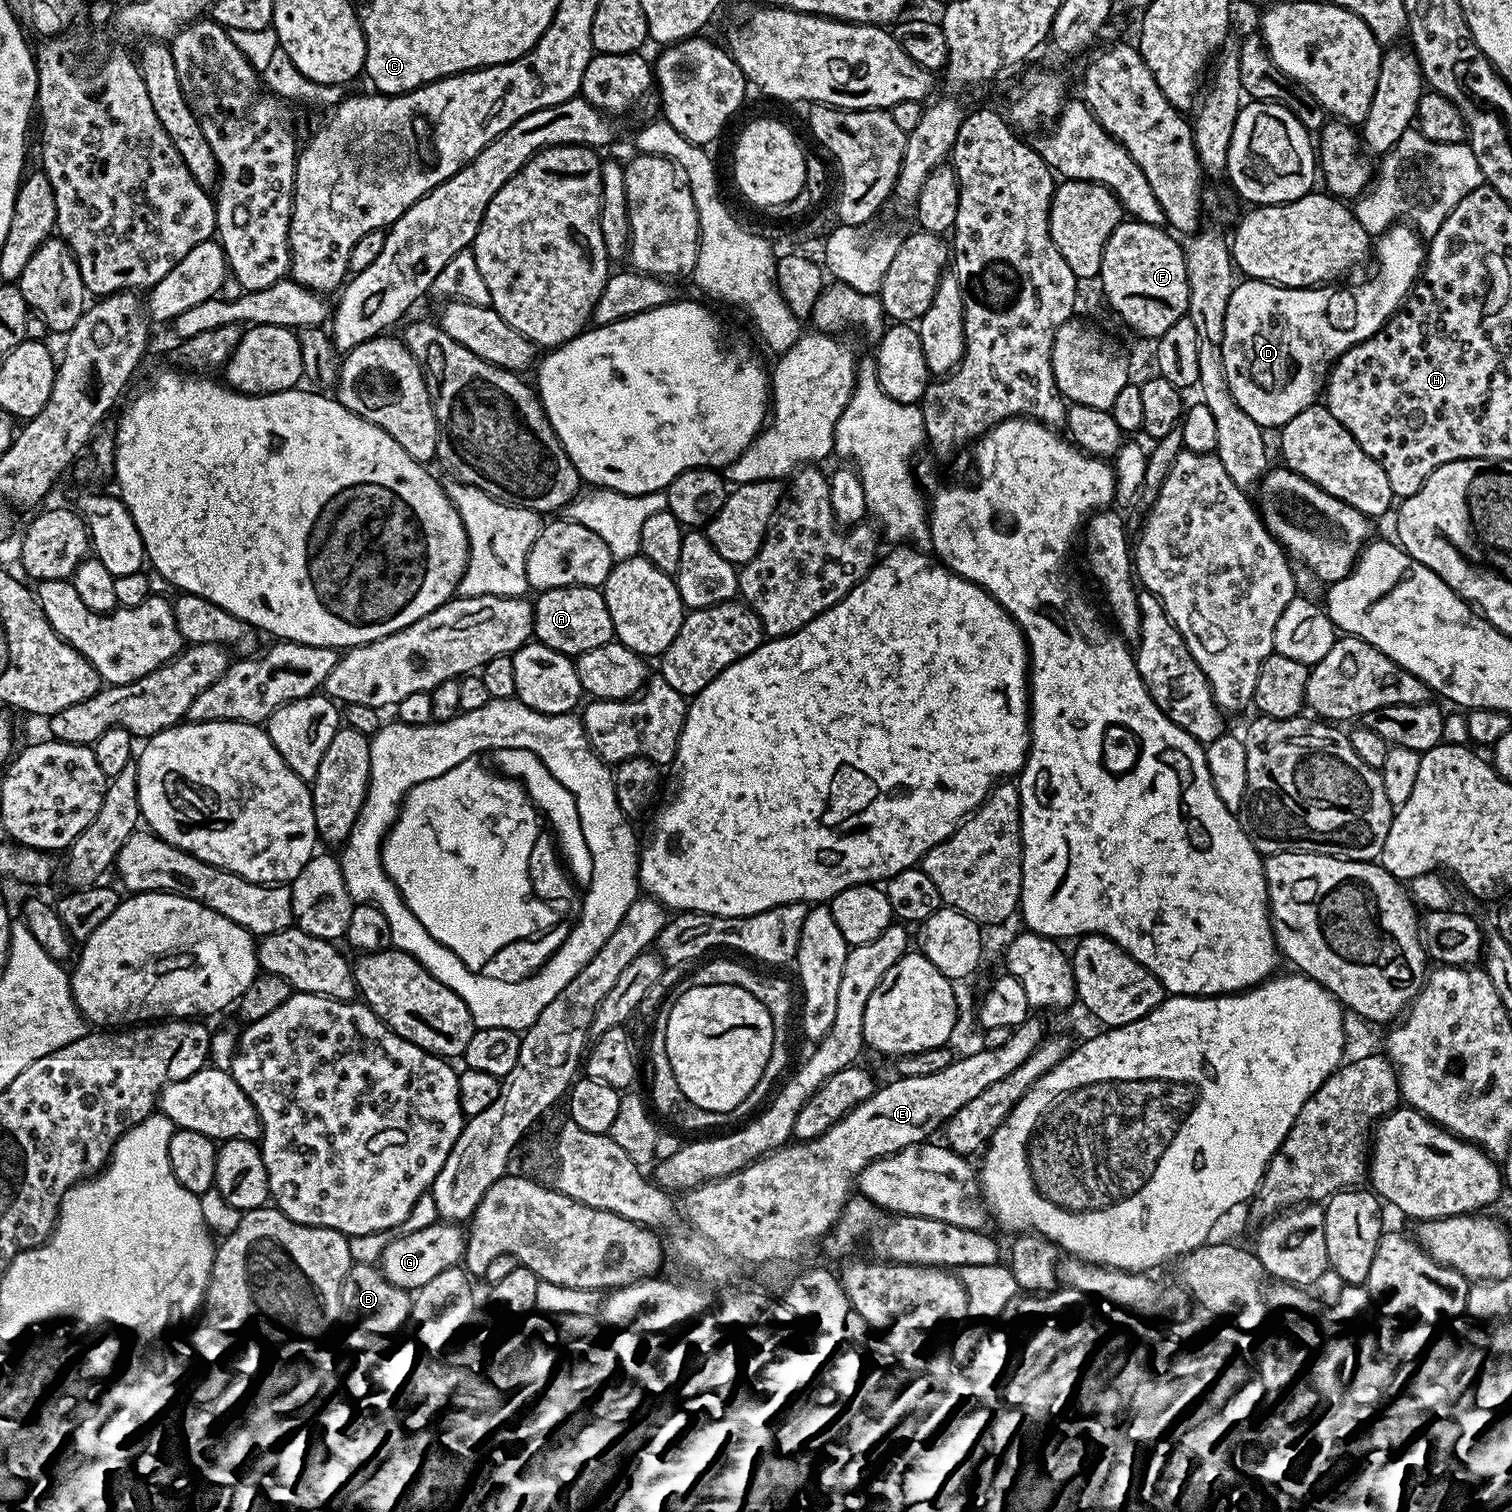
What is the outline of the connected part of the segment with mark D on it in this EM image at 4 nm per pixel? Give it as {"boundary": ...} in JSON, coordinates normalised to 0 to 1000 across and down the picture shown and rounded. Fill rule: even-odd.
{"boundary":[[[924,147],[915,153],[915,155],[909,159],[909,172],[910,169],[910,181],[905,185],[902,185],[899,190],[894,188],[892,190],[884,190],[886,189],[871,189],[870,190],[849,190],[847,188],[842,188],[837,185],[821,185],[815,190],[813,194],[813,202],[811,202],[811,213],[810,214],[810,223],[808,224],[808,237],[810,237],[810,244],[811,245],[811,253],[813,255],[813,261],[816,261],[816,266],[829,276],[834,283],[837,284],[846,284],[849,283],[853,276],[856,276],[862,270],[867,270],[871,267],[870,261],[874,261],[878,251],[878,247],[881,245],[882,241],[886,237],[890,231],[893,231],[897,228],[900,228],[903,224],[906,224],[914,215],[919,212],[923,206],[926,206],[929,198],[931,198],[931,194],[934,192],[934,188],[939,184],[940,179],[943,171],[943,161],[940,155],[934,149],[929,147]]]}

